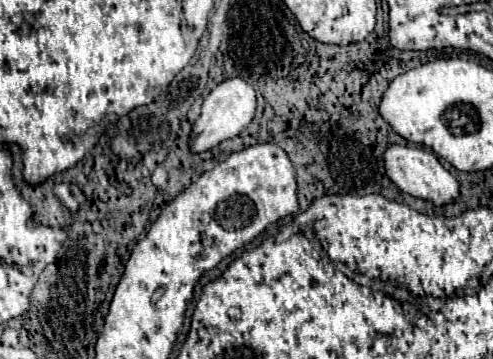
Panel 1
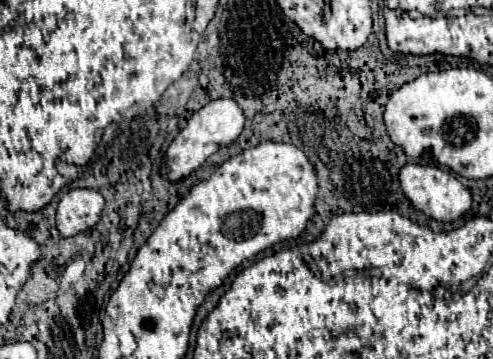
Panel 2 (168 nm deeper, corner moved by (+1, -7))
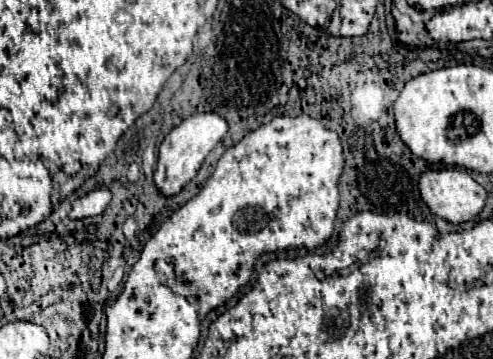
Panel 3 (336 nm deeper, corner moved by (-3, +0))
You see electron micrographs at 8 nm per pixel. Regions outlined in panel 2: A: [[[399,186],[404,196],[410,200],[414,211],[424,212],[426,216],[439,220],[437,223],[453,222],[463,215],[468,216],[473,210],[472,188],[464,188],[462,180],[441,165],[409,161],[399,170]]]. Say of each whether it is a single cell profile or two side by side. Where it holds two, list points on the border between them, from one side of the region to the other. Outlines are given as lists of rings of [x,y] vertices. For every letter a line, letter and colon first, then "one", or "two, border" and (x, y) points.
A: one

